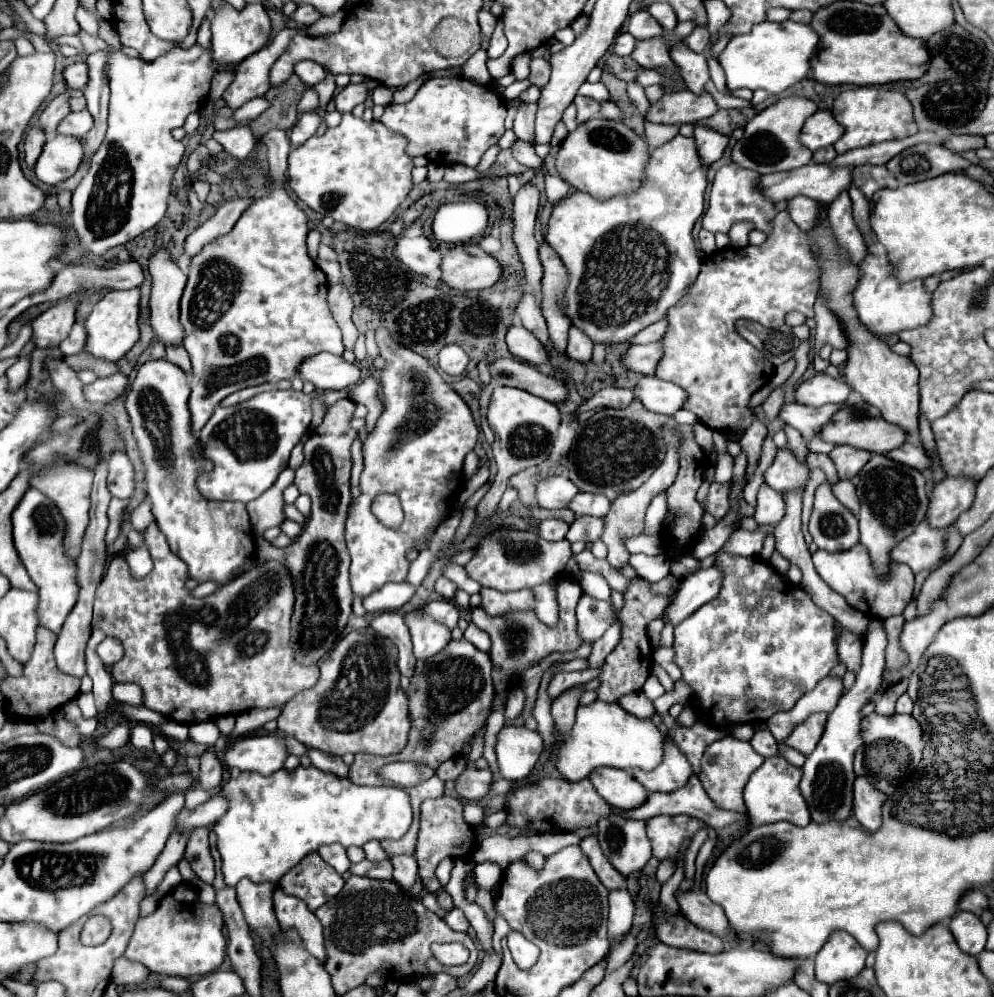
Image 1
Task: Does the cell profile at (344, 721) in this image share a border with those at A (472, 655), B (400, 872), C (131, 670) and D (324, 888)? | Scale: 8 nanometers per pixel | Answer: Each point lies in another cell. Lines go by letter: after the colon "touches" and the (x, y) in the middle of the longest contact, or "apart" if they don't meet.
A: touches (407, 736)
B: apart
C: touches (305, 689)
D: apart

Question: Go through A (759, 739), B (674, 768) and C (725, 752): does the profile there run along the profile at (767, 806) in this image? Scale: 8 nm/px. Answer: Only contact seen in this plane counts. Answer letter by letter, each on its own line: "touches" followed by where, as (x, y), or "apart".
A: touches (772, 756)
B: apart
C: touches (746, 783)

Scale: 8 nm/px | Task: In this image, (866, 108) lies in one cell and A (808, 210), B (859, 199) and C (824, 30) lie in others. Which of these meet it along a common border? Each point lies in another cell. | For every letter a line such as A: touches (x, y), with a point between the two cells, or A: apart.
A: apart
B: apart
C: touches (863, 86)

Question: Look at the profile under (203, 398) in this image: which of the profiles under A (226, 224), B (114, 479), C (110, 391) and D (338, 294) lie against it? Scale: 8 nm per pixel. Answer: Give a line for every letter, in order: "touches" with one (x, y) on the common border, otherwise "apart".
A: touches (225, 233)
B: apart
C: apart
D: touches (333, 318)

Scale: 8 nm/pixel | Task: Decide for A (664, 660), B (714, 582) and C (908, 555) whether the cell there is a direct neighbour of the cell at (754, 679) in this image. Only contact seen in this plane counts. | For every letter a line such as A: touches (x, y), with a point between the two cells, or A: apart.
A: touches (676, 663)
B: touches (709, 600)
C: apart

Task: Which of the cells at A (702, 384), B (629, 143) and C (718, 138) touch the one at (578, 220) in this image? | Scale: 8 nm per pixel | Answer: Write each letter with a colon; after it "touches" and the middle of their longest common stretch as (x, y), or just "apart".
A: touches (678, 301)
B: touches (617, 194)
C: touches (699, 152)

